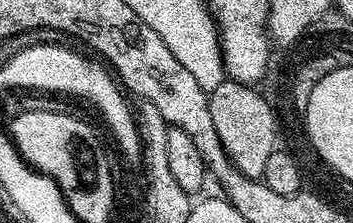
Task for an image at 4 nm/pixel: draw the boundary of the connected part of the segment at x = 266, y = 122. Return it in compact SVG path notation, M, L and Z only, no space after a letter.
M227 77L221 85L217 85L217 89L209 93L209 113L213 116L213 129L217 129L217 137L221 139L221 145L233 161L235 168L245 173L245 177L250 179L259 179L262 176L265 161L269 161L269 157L276 151L278 143L275 142L279 139L279 127L275 124L275 111L271 108L270 101L261 92L255 90L259 89Z

